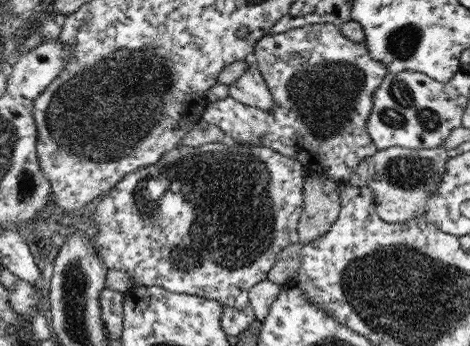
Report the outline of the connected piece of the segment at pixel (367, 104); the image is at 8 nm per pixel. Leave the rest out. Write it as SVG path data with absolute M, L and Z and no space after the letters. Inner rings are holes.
M331 23L309 24L275 35L267 34L255 44L251 58L271 92L274 103L272 110L266 112L229 96L210 102L204 109L202 119L216 125L240 145L269 147L287 157L295 156L313 175L324 177L332 183L347 184L357 165L378 150L369 137L366 123L372 112L375 90L388 74L386 65L375 61L364 43L347 39L339 26Z

